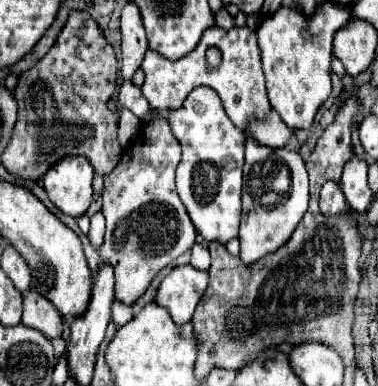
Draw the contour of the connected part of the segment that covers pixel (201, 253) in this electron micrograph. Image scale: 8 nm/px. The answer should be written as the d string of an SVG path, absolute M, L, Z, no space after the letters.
M196 243L196 245L192 247L192 259L190 259L190 263L192 263L196 269L204 269L204 271L206 271L206 269L208 269L208 255L210 255L210 253L208 253L202 245Z

